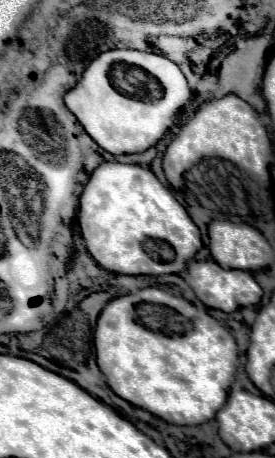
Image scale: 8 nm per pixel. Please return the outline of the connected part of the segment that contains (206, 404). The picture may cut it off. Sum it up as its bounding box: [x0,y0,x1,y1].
[95,288,237,426]

